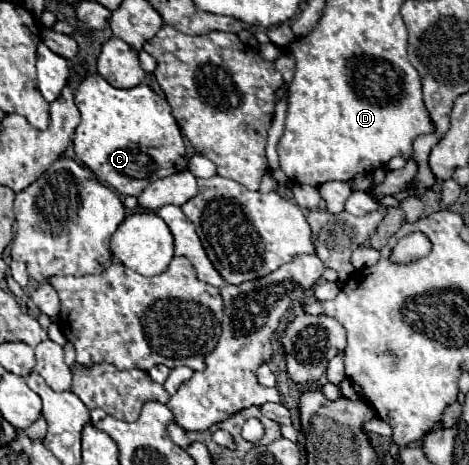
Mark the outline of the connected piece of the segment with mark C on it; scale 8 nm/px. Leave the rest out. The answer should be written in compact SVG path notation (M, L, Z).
M95 73L77 87L75 105L81 111L81 123L73 137L75 153L99 181L105 181L119 193L137 197L153 179L163 179L189 167L185 141L171 107L149 85L117 89Z

